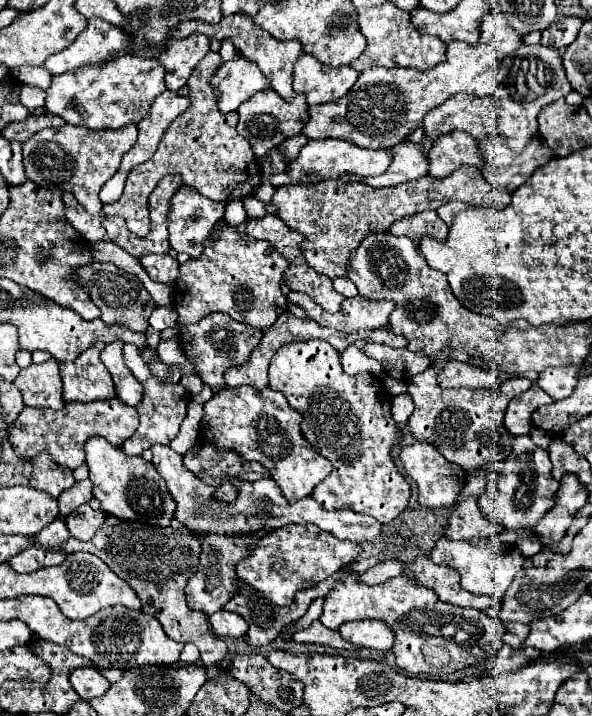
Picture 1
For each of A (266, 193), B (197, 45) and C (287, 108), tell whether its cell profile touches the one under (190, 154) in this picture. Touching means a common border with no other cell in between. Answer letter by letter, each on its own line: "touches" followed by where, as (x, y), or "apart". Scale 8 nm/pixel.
A: touches (258, 185)
B: touches (195, 67)
C: touches (244, 137)

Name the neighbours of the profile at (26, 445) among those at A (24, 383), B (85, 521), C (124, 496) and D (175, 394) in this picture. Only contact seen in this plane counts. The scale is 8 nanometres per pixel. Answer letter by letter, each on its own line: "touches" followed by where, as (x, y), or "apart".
A: touches (45, 407)
B: apart
C: touches (96, 436)
D: touches (136, 428)

